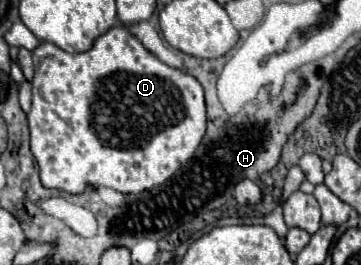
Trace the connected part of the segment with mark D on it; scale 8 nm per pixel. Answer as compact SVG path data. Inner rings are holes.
M112 27L100 37L94 39L92 49L82 51L82 53L68 53L54 43L42 41L38 47L32 49L32 59L34 59L34 79L32 79L32 109L28 113L30 121L30 145L32 153L40 165L40 179L44 187L50 189L60 189L66 193L82 193L90 185L104 185L120 193L140 193L144 189L152 189L166 179L170 179L198 149L206 131L206 105L202 85L198 83L196 77L182 69L168 67L166 63L158 61L152 53L148 53L132 33L128 33L124 27Z

